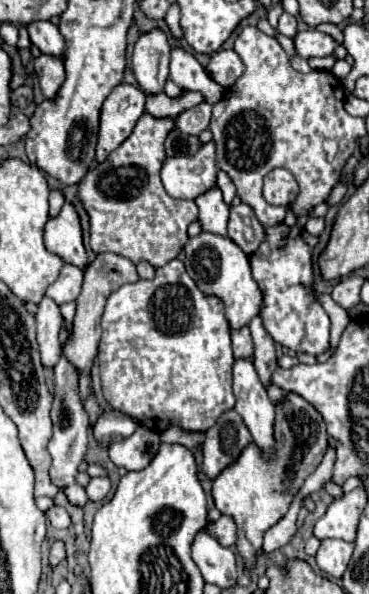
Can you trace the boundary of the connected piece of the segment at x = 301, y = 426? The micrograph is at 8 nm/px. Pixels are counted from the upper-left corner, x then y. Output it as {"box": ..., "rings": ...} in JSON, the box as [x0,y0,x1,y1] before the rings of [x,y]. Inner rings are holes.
{"box":[212,394,328,570],"rings":[[[288,394],[282,404],[276,406],[276,460],[264,460],[258,446],[252,442],[240,458],[226,468],[212,486],[212,496],[220,514],[226,514],[236,524],[236,552],[244,570],[256,566],[256,554],[262,548],[264,532],[274,526],[288,510],[294,494],[300,490],[304,480],[318,468],[326,448],[328,434],[320,412],[302,396]]]}

